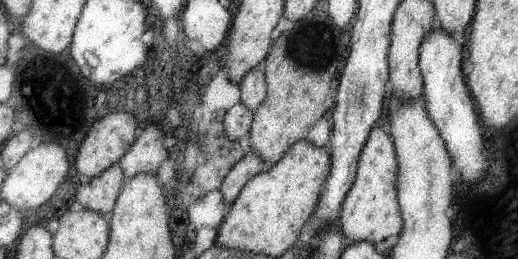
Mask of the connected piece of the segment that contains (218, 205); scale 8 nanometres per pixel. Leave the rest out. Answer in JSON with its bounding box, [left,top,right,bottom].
[187,189,233,233]

